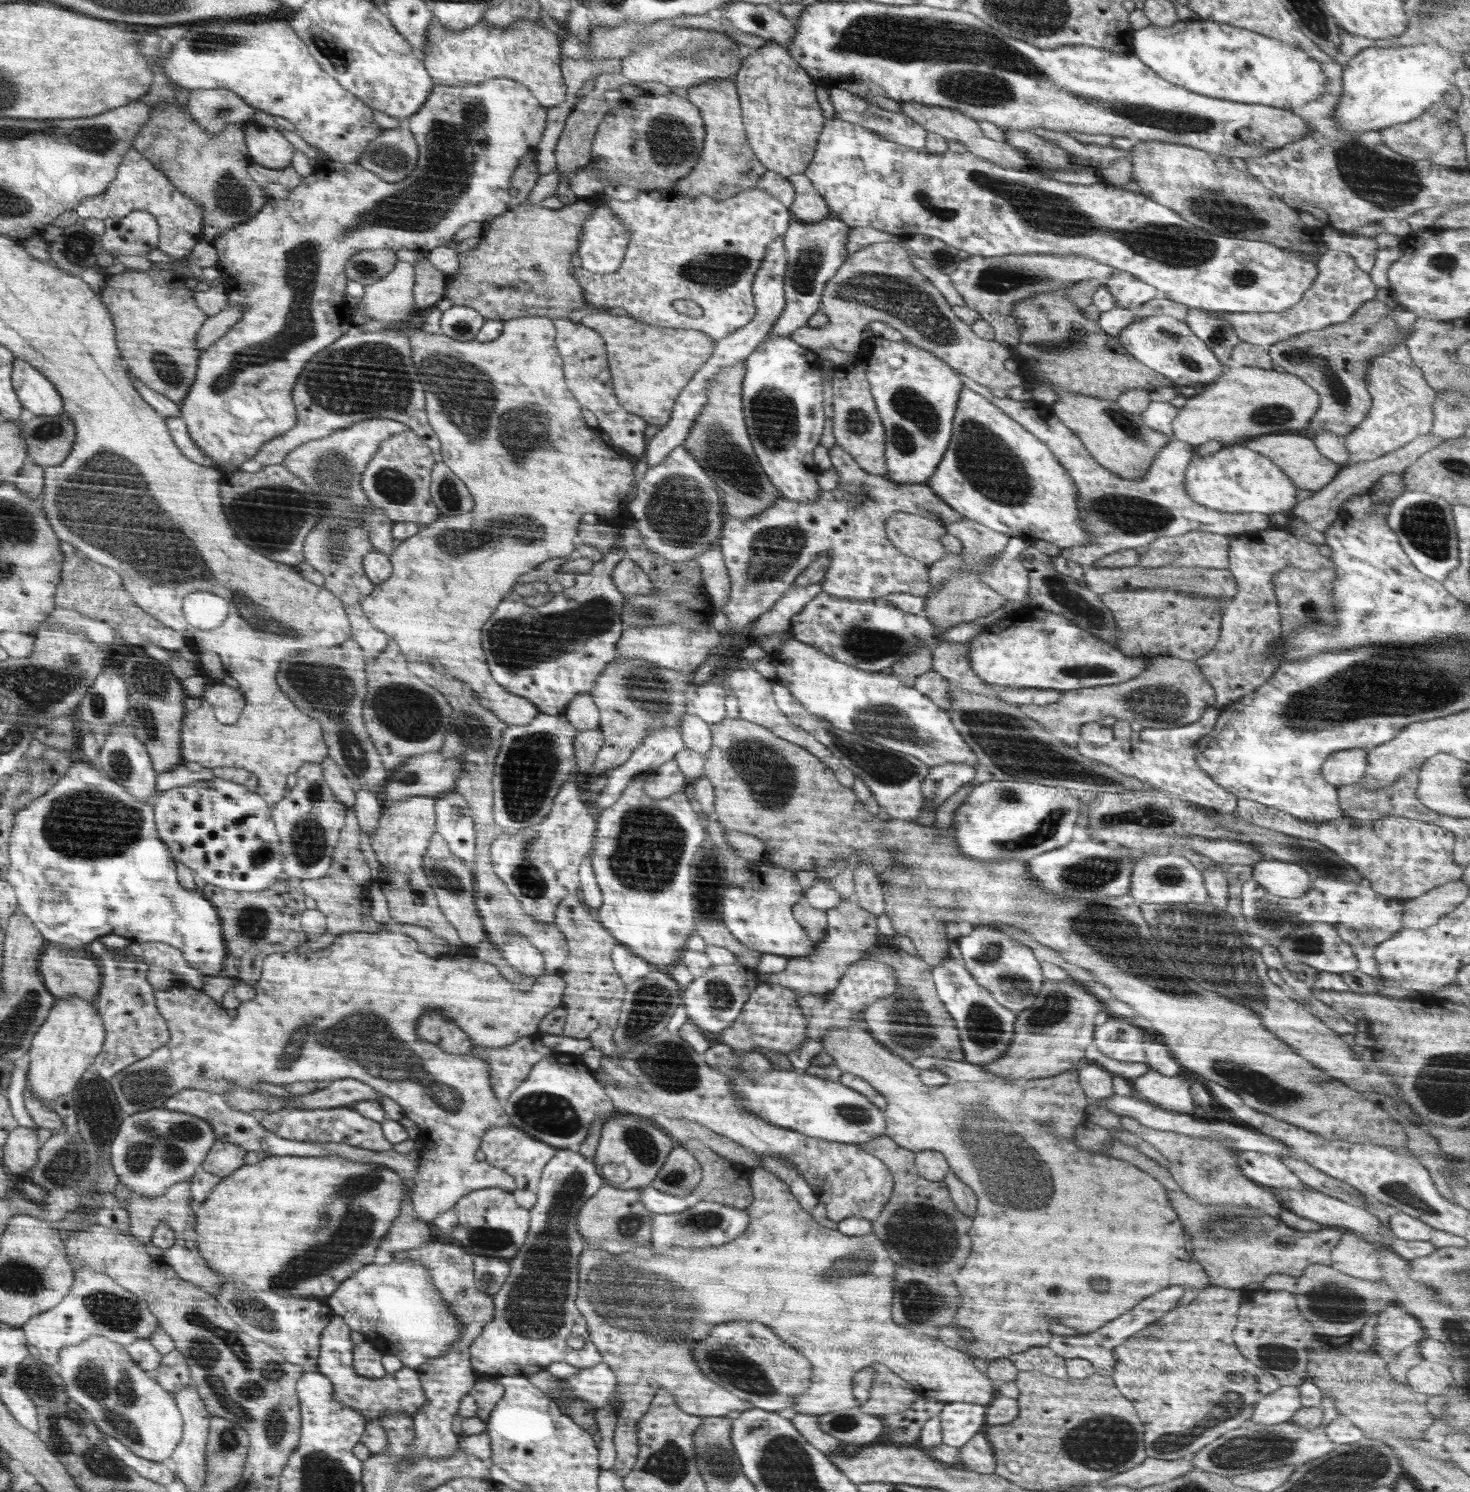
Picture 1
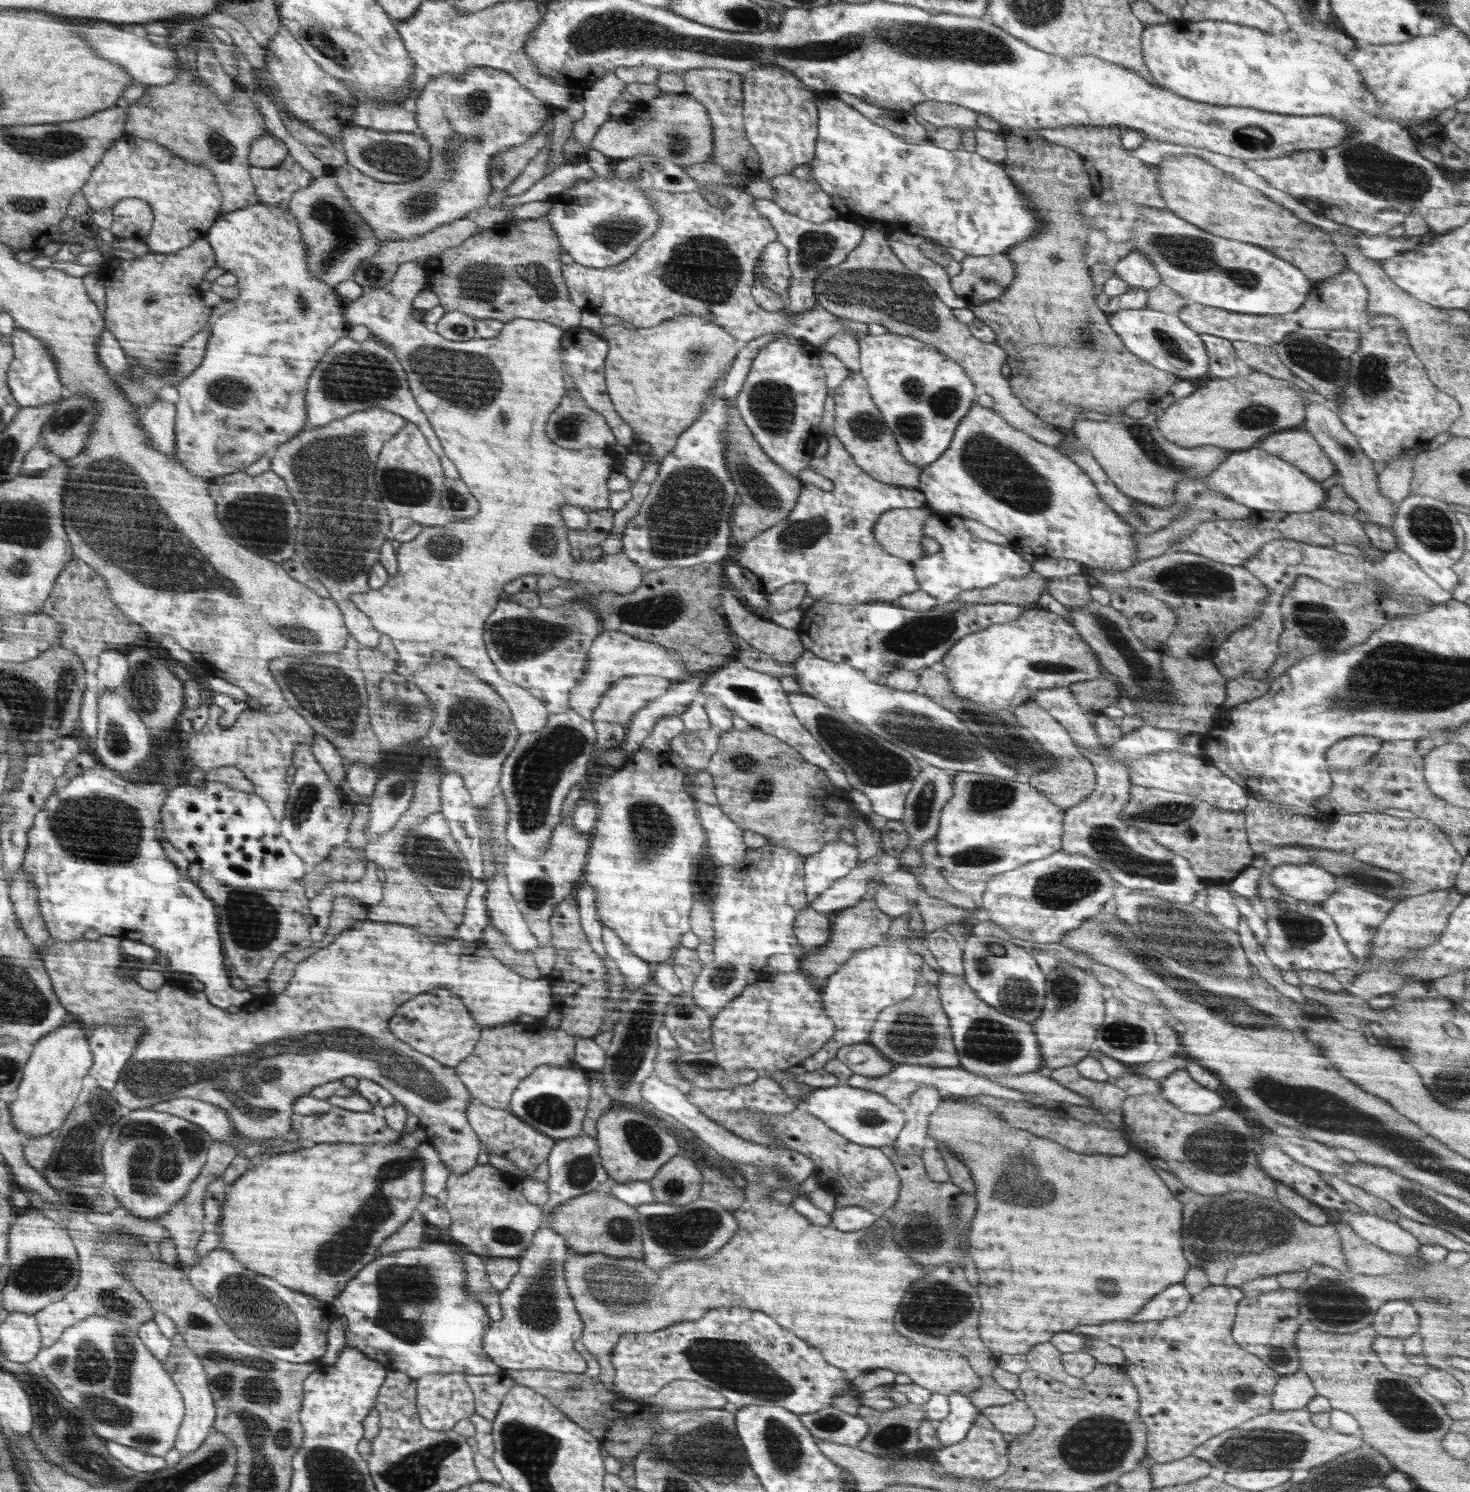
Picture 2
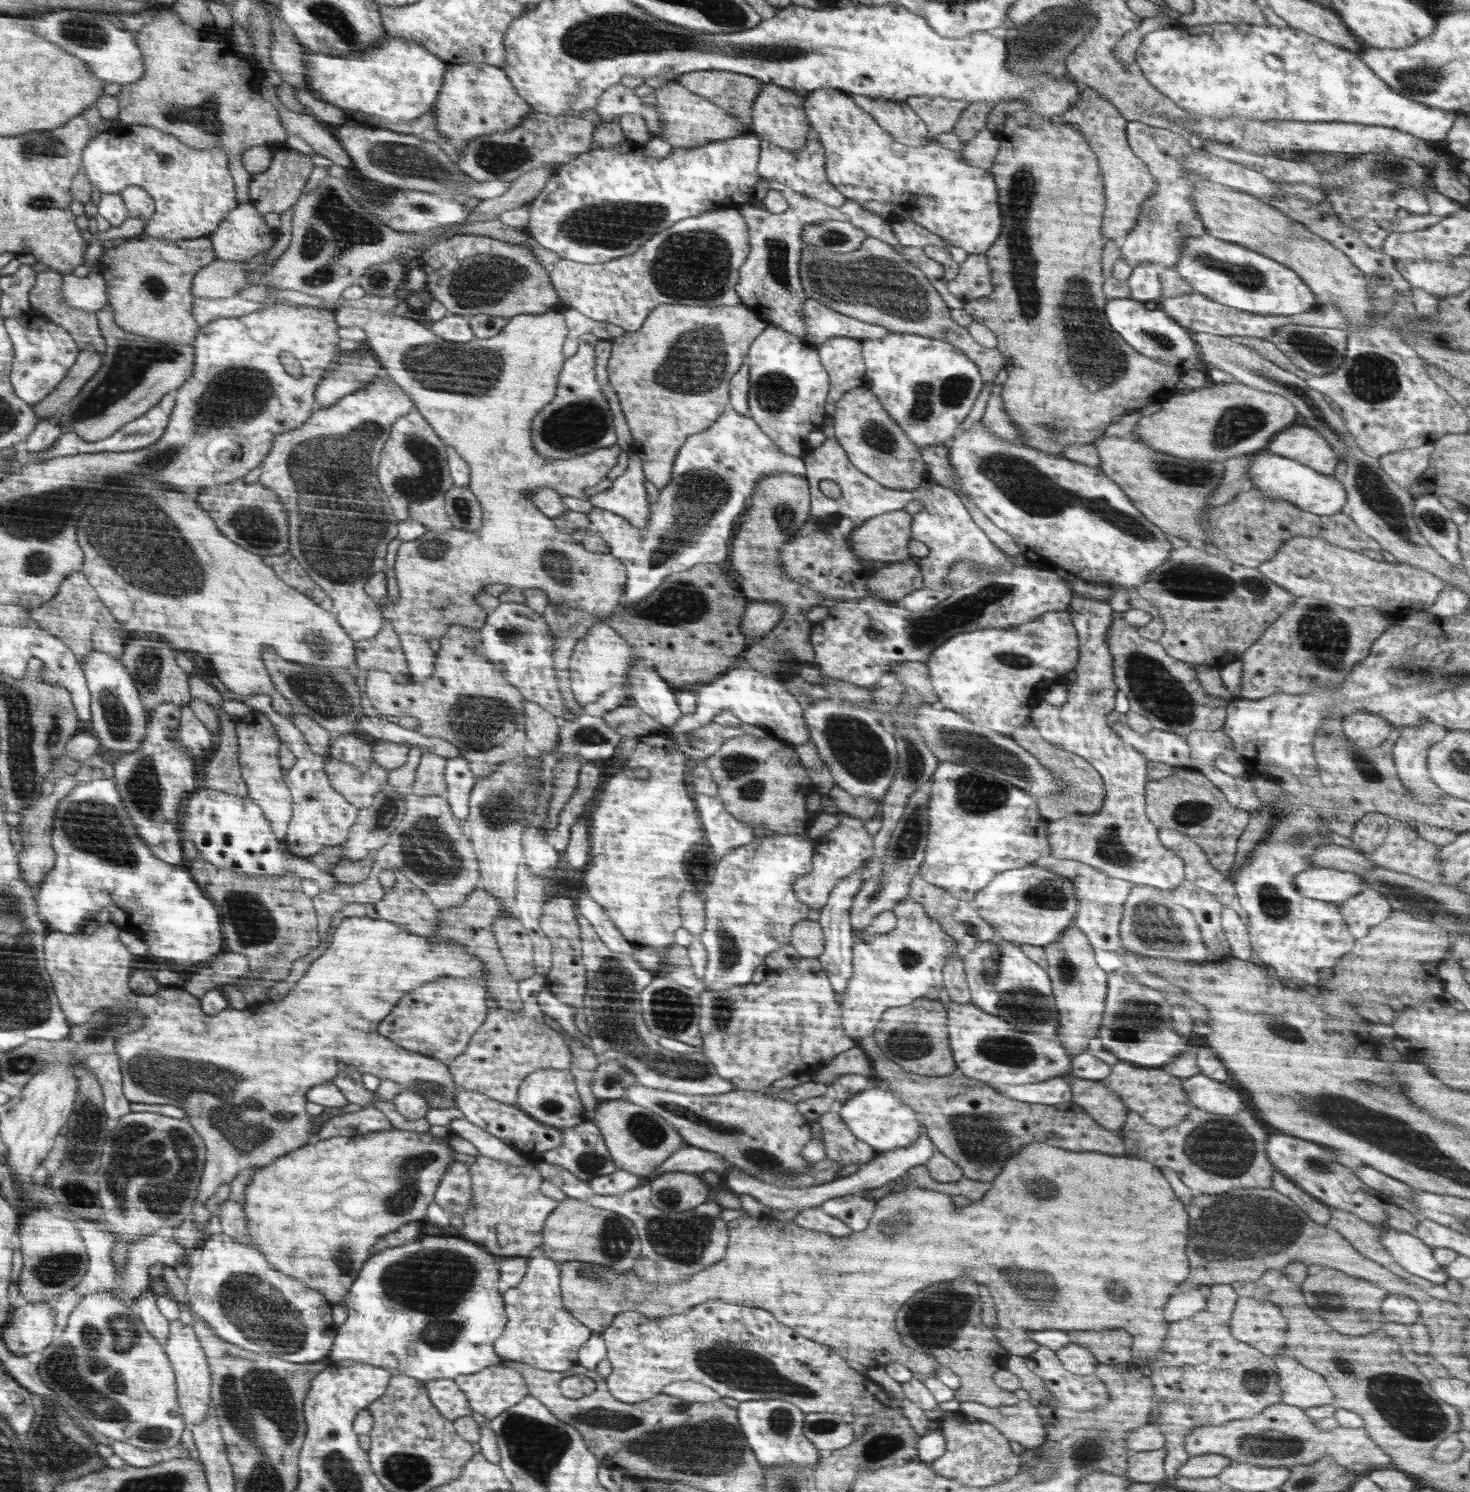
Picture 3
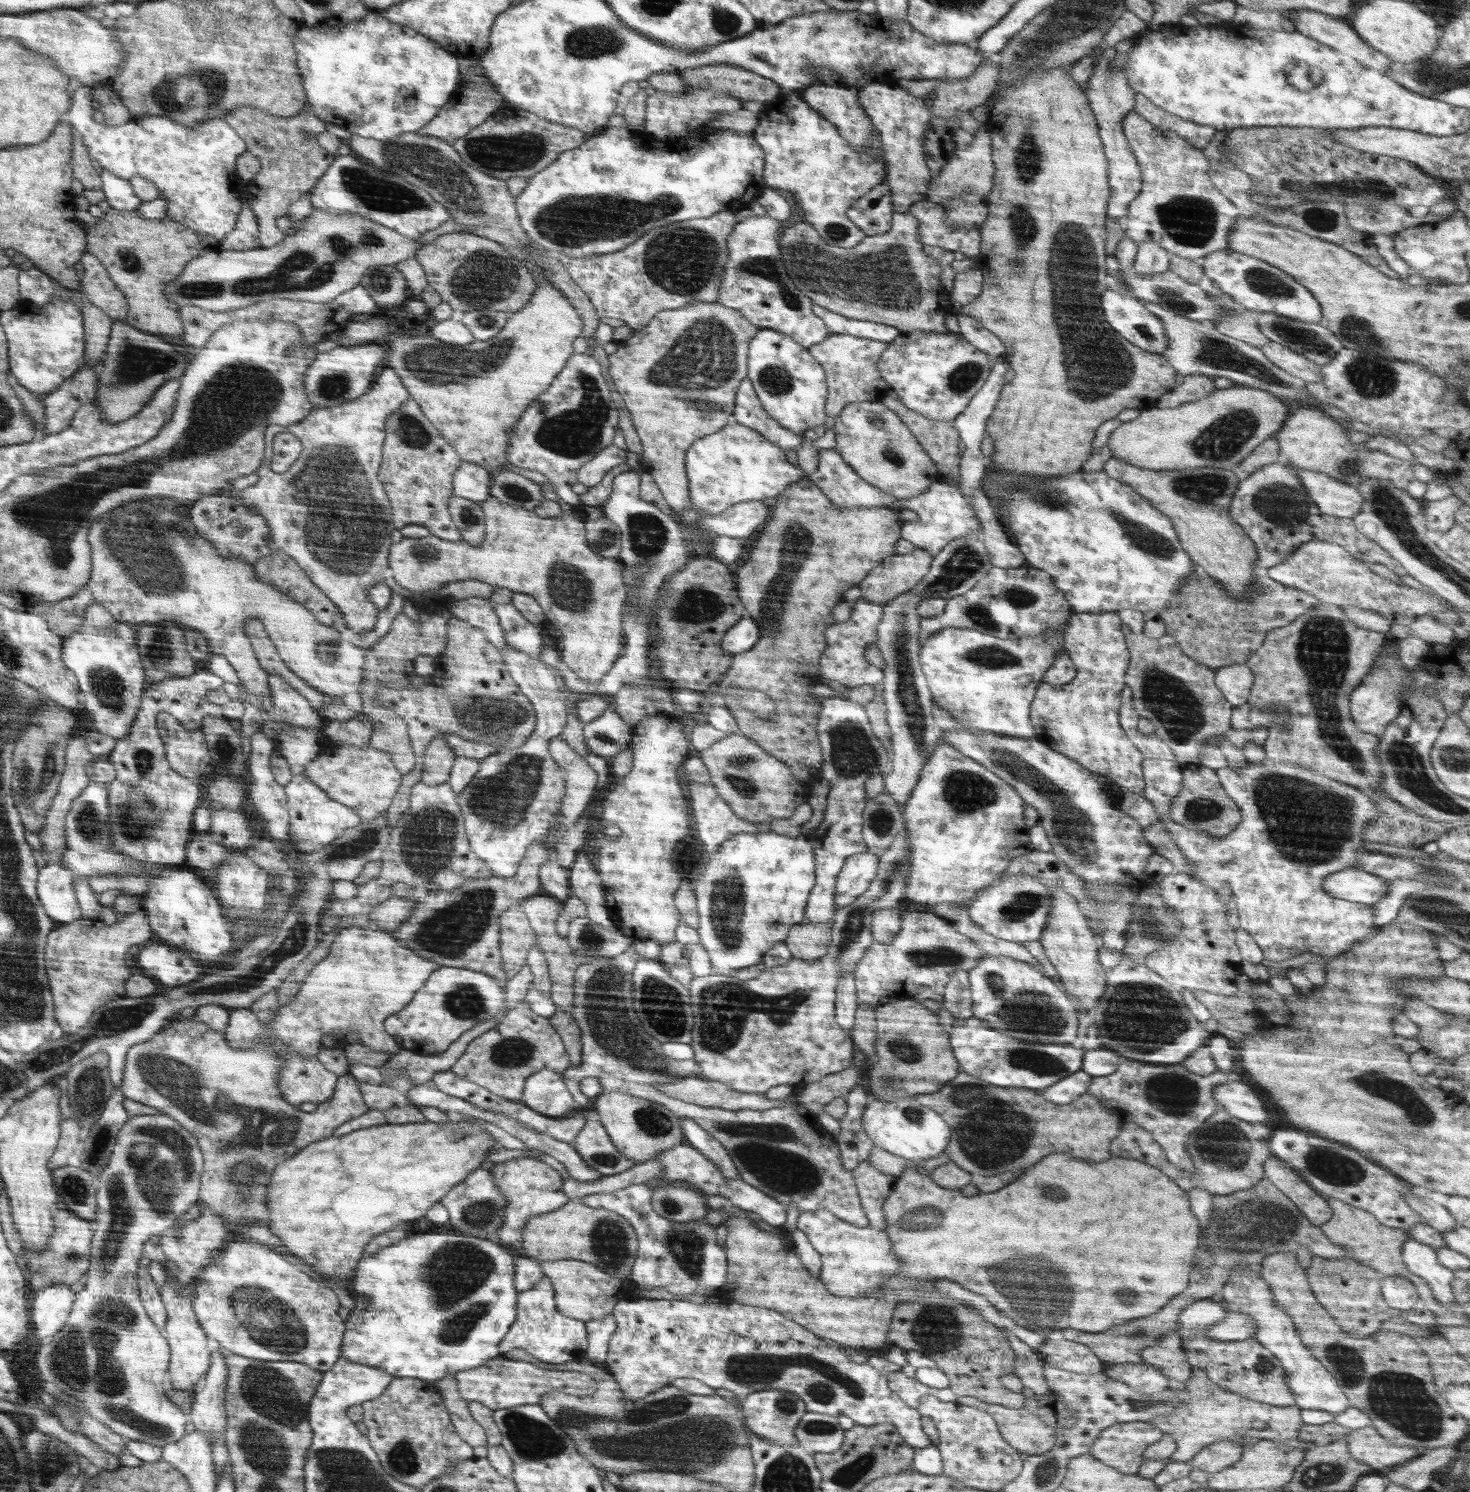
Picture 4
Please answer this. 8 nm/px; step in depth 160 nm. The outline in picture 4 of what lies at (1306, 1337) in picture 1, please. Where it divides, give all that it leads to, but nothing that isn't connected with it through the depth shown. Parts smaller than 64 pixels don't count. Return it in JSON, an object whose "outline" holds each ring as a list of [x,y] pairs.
{"outline":[[[1228,1312],[1227,1317],[1218,1324],[1211,1325],[1207,1336],[1214,1341],[1254,1340],[1256,1323],[1241,1312]]]}

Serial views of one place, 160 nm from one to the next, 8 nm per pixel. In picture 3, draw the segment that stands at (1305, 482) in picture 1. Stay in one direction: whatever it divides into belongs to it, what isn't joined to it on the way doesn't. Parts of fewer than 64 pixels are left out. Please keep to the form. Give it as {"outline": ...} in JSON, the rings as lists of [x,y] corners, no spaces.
{"outline":[[[1300,421],[1275,436],[1265,450],[1297,460],[1326,476],[1334,475],[1340,459],[1316,430],[1310,429]]]}

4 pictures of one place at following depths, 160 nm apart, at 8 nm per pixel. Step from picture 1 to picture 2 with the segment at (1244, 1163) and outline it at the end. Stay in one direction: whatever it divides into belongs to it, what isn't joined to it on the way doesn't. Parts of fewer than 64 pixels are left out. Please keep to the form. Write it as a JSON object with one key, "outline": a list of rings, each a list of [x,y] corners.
{"outline":[[[1278,1147],[1260,1148],[1258,1166],[1276,1182],[1280,1181],[1321,1208],[1349,1210],[1354,1214],[1362,1214],[1364,1211],[1357,1204],[1340,1196],[1321,1177],[1320,1171],[1294,1162],[1289,1154]]]}

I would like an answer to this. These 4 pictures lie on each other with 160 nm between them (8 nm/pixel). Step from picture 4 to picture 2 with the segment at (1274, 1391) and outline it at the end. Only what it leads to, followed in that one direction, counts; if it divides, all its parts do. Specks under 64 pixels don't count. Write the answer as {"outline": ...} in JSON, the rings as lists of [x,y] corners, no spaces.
{"outline":[[[1210,1285],[1210,1288],[1191,1297],[1190,1306],[1174,1318],[1134,1324],[1110,1322],[1104,1326],[1083,1325],[1077,1328],[1081,1335],[1120,1347],[1125,1354],[1126,1361],[1122,1367],[1126,1376],[1134,1380],[1132,1384],[1140,1400],[1138,1412],[1147,1429],[1147,1455],[1154,1462],[1164,1464],[1190,1456],[1196,1446],[1202,1446],[1210,1438],[1238,1428],[1246,1420],[1267,1414],[1272,1409],[1272,1393],[1280,1376],[1265,1367],[1263,1360],[1256,1355],[1246,1352],[1231,1335],[1237,1304],[1244,1297],[1239,1287]]]}

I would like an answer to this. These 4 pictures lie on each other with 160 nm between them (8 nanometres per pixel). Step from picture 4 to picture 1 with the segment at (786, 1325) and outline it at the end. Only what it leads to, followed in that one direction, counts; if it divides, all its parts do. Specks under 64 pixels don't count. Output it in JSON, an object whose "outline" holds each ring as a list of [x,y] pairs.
{"outline":[[[746,1319],[726,1321],[714,1325],[709,1335],[701,1338],[695,1346],[696,1348],[691,1350],[691,1356],[706,1379],[724,1388],[735,1398],[750,1403],[752,1407],[769,1412],[790,1409],[794,1405],[794,1397],[802,1395],[810,1387],[810,1361],[798,1349],[786,1344],[786,1341],[782,1342],[782,1339],[764,1323]]]}

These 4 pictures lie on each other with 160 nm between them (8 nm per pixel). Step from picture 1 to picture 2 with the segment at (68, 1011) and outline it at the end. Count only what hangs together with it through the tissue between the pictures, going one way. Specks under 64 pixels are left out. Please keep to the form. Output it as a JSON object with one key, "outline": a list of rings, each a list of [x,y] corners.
{"outline":[[[73,1015],[62,1027],[33,1044],[33,1051],[22,1070],[21,1083],[16,1089],[18,1097],[8,1105],[11,1123],[18,1132],[25,1136],[25,1140],[43,1134],[48,1135],[52,1130],[65,1124],[65,1120],[69,1118],[76,1106],[77,1096],[82,1088],[82,1078],[88,1074],[89,1068],[93,1066],[93,1051],[89,1047],[89,1034],[84,1029],[84,1025],[80,1021],[76,1021]]]}

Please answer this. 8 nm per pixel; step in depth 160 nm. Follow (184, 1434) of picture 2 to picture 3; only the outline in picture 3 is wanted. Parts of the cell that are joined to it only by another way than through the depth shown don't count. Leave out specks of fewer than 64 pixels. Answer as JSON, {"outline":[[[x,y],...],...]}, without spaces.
{"outline":[[[180,1317],[169,1322],[169,1335],[163,1342],[164,1349],[172,1361],[173,1372],[176,1374],[177,1401],[180,1402],[181,1412],[186,1418],[185,1428],[192,1430],[208,1415],[210,1404],[210,1370],[208,1370],[208,1357],[204,1356],[204,1348],[192,1326],[182,1323]]]}

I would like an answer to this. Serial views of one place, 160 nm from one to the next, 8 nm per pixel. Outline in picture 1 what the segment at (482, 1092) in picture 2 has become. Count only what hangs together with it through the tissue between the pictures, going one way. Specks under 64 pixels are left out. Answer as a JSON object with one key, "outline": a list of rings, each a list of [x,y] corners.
{"outline":[[[538,1032],[505,1047],[475,1050],[475,1056],[489,1064],[489,1079],[498,1099],[508,1099],[538,1062],[553,1055],[558,1057],[554,1050],[542,1044],[541,1037]]]}

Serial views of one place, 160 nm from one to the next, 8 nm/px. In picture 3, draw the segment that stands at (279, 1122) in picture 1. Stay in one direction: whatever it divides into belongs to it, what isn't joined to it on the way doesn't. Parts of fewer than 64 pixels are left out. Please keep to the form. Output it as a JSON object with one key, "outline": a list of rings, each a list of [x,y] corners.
{"outline":[[[366,1107],[356,1112],[338,1115],[338,1117],[329,1120],[320,1127],[318,1136],[320,1141],[341,1137],[354,1138],[392,1128],[392,1122],[385,1113],[374,1107]]]}

